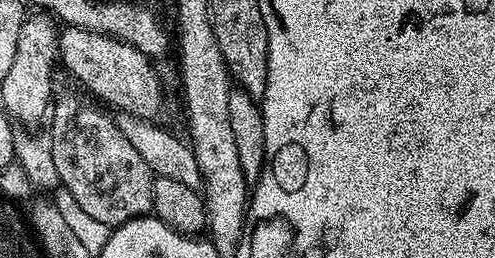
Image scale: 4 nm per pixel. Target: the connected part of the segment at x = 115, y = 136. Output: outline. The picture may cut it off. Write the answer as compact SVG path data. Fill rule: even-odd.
M77 96L56 97L51 108L51 120L53 125L49 128L47 141L51 150L51 157L54 159L55 170L57 171L60 185L71 192L76 202L79 202L80 209L89 214L98 222L110 226L126 224L137 216L148 216L153 211L151 202L151 186L153 185L154 174L143 162L142 156L123 138L123 130L119 130L116 121L96 108L96 103L88 104Z

